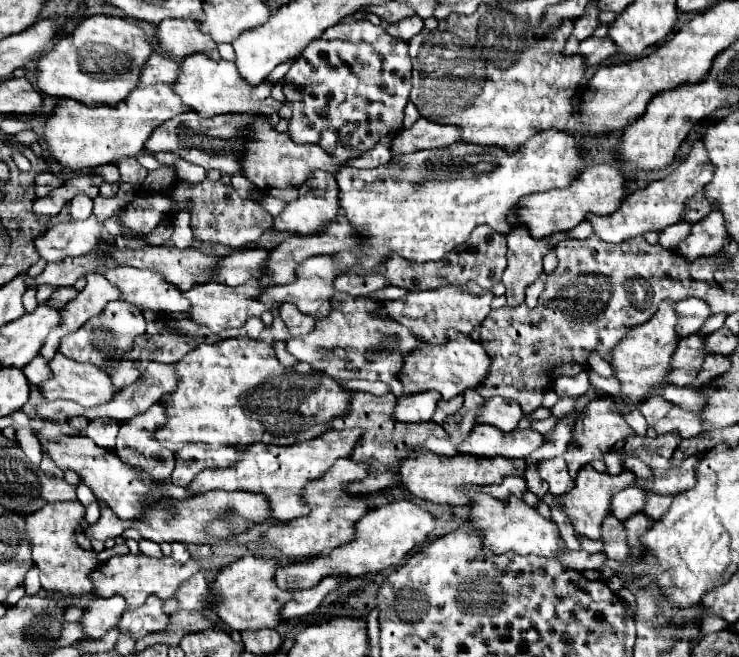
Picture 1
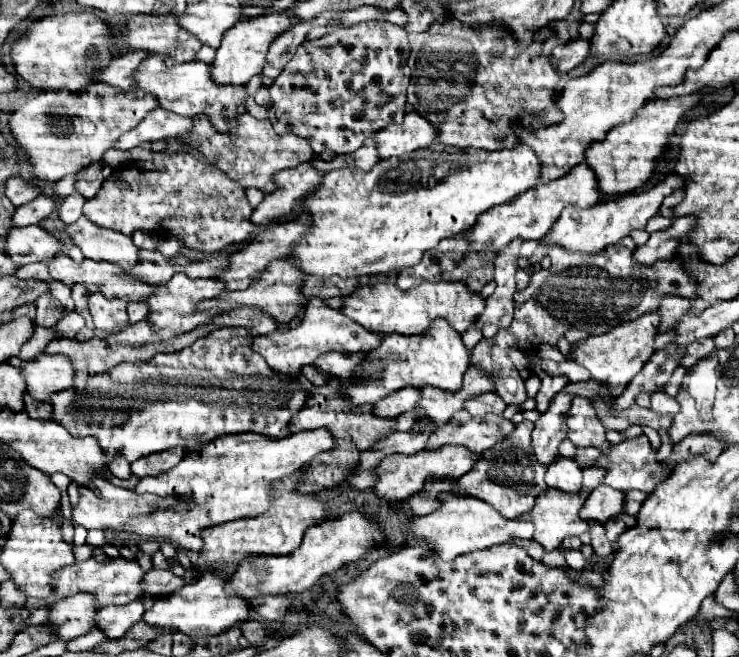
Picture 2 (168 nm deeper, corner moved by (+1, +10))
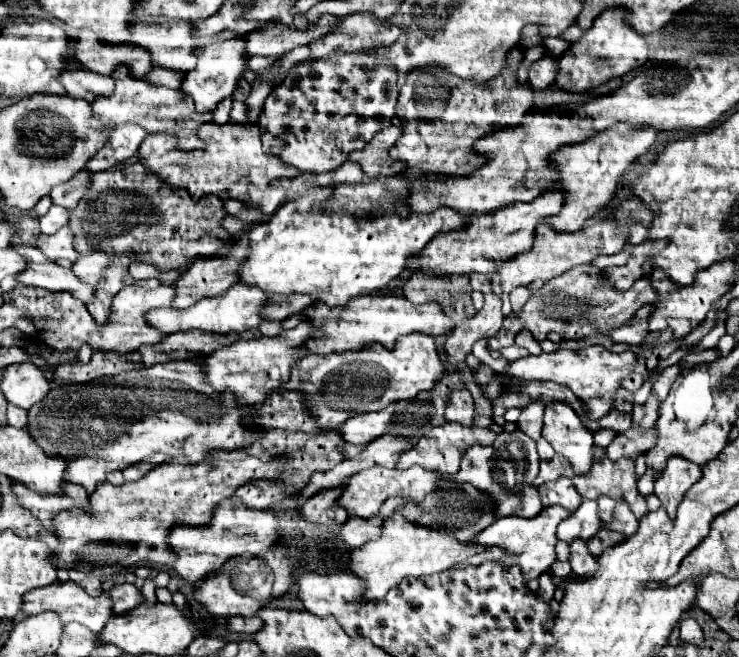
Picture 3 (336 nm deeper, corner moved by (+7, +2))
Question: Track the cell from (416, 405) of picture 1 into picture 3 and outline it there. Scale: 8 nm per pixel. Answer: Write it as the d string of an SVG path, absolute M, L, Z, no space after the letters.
M390 404L388 408L384 408L380 412L352 416L344 422L344 426L340 428L340 434L344 436L344 440L348 444L354 444L354 446L368 444L388 428L392 414L394 414L394 404Z

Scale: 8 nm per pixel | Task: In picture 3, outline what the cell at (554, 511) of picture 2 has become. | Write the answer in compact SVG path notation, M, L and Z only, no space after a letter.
M552 506L552 508L544 508L534 520L518 520L518 516L498 518L492 526L488 526L486 530L482 530L474 538L474 544L480 544L480 546L498 546L498 548L506 550L510 556L504 556L500 560L500 564L504 568L520 566L524 580L532 580L532 578L538 578L540 574L544 574L552 566L552 562L556 560L554 546L556 546L558 538L554 536L554 532L556 532L556 526L566 516L568 516L568 512L564 508Z

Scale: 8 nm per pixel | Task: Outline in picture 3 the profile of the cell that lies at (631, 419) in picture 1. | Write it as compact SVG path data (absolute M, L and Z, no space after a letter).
M648 470L640 480L638 480L638 492L646 498L650 494L654 494L654 474Z

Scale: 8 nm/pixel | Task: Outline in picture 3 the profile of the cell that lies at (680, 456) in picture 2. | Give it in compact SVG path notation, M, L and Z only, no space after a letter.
M678 456L670 458L664 472L656 480L656 496L666 508L670 520L676 518L676 508L682 502L686 490L696 484L702 476L702 468L698 464L690 464L690 460L682 460Z

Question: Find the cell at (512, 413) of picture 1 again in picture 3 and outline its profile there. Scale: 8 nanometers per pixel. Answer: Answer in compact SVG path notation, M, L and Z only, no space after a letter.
M454 388L446 400L446 422L458 422L462 426L470 426L474 418L474 400L466 388Z

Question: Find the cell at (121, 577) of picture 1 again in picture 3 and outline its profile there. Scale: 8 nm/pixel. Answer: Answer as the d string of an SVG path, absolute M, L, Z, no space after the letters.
M56 582L56 584L50 584L50 586L44 586L44 588L36 588L36 590L30 590L24 594L22 598L22 612L32 616L32 614L40 614L40 612L56 612L60 616L60 622L62 624L68 624L68 622L78 622L78 624L84 624L86 628L90 628L92 632L100 632L104 626L106 626L106 620L112 618L112 610L110 610L110 596L108 592L102 592L100 596L92 598L88 596L80 586L76 586L74 582Z

